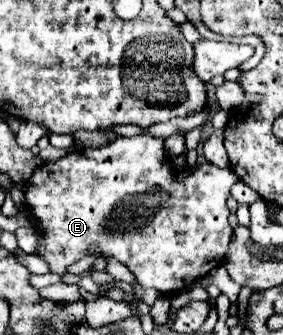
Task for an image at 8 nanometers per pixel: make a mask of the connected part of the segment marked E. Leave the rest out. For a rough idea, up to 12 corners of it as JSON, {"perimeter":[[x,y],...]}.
{"perimeter":[[139,134],[41,164],[53,274],[93,252],[175,294],[223,262],[237,176]]}

